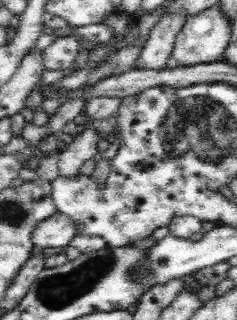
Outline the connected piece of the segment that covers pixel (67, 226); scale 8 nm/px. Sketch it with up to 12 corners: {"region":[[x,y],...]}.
{"region":[[56,212],[33,229],[33,247],[66,247],[73,219]]}

